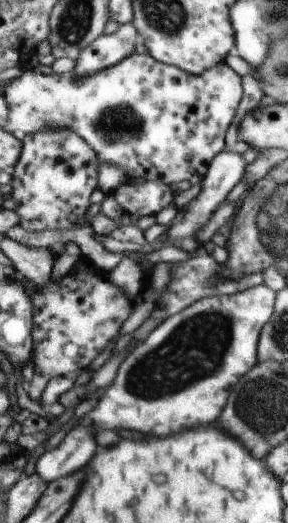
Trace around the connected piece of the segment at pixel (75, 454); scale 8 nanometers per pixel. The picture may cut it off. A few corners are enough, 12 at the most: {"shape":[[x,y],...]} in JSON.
{"shape":[[89,428],[73,429],[39,459],[49,484],[83,470],[97,454]]}

